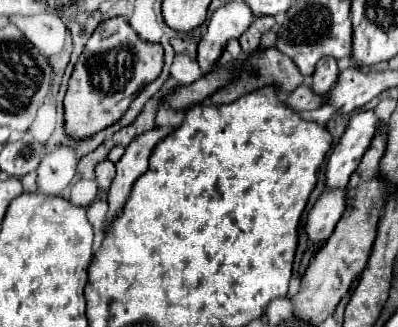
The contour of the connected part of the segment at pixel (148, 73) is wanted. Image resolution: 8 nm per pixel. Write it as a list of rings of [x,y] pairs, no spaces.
[[[124,17],[106,19],[88,39],[64,97],[66,131],[72,137],[90,137],[122,119],[136,95],[152,83],[164,67],[160,43],[142,41]]]

